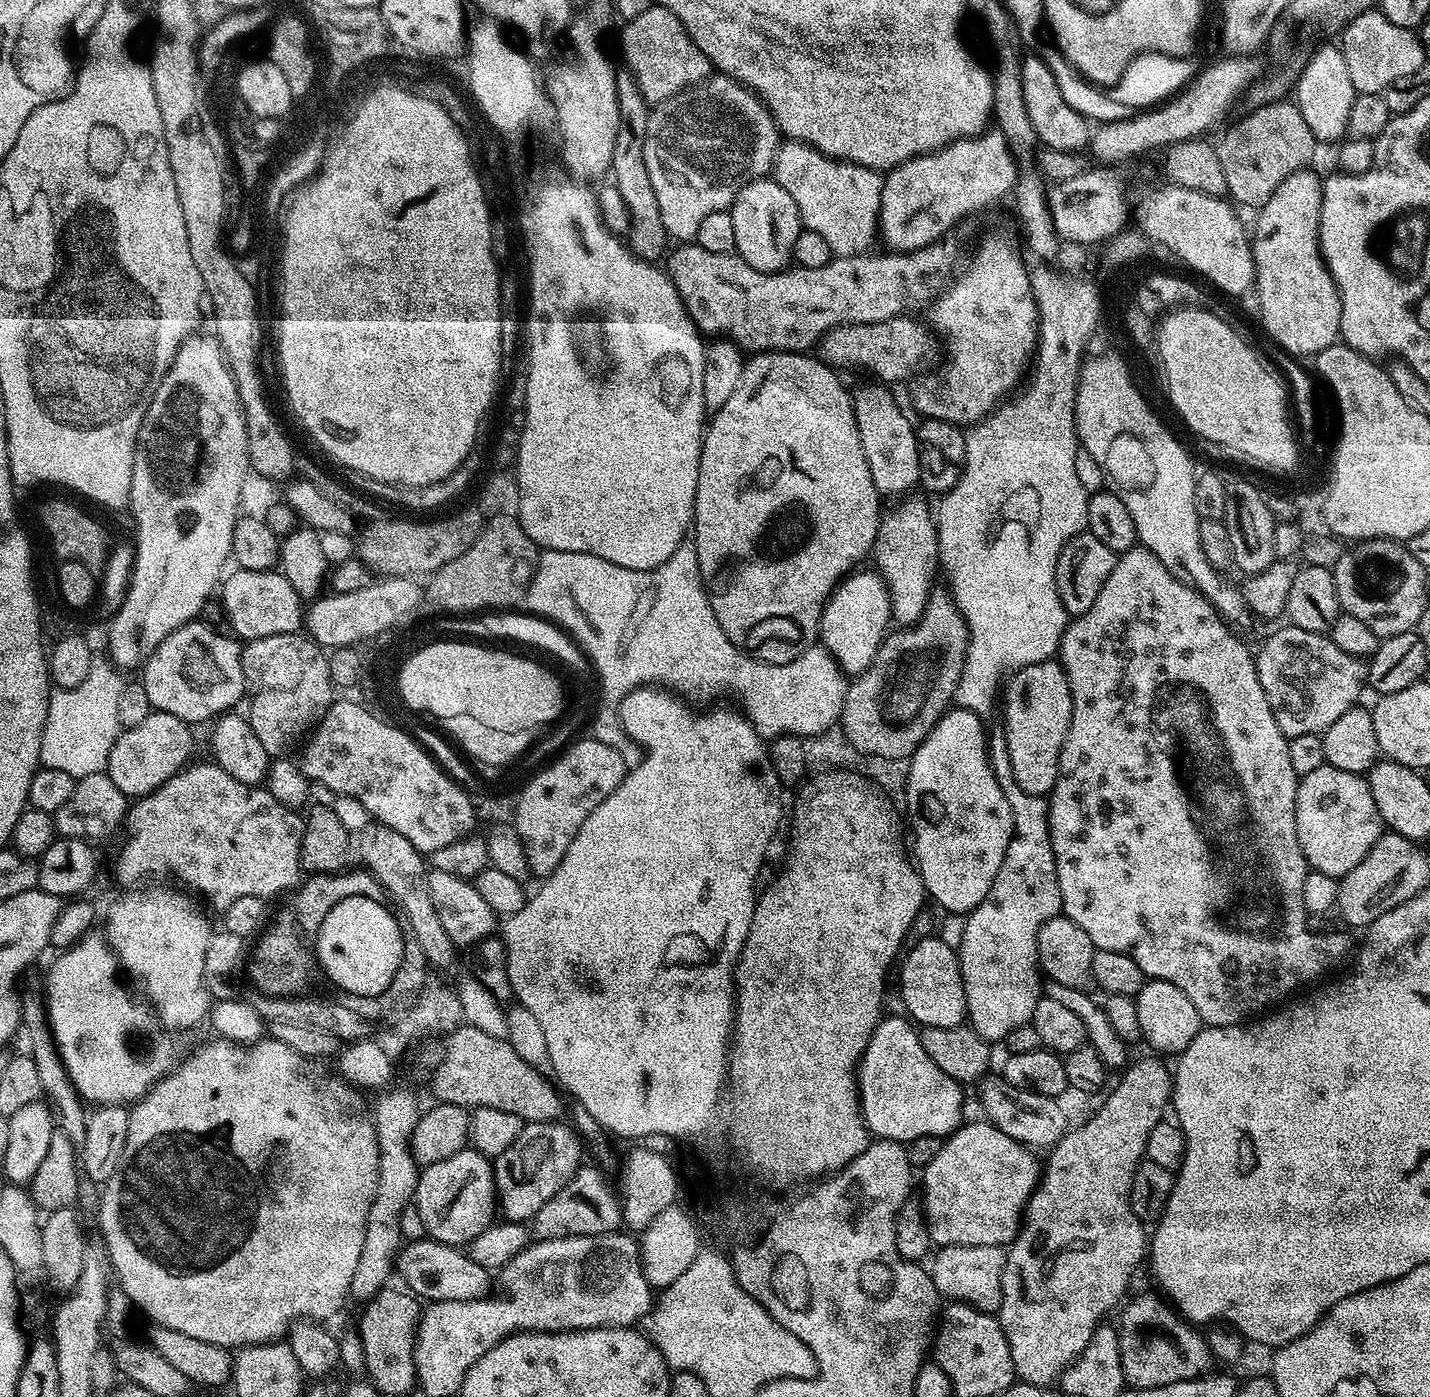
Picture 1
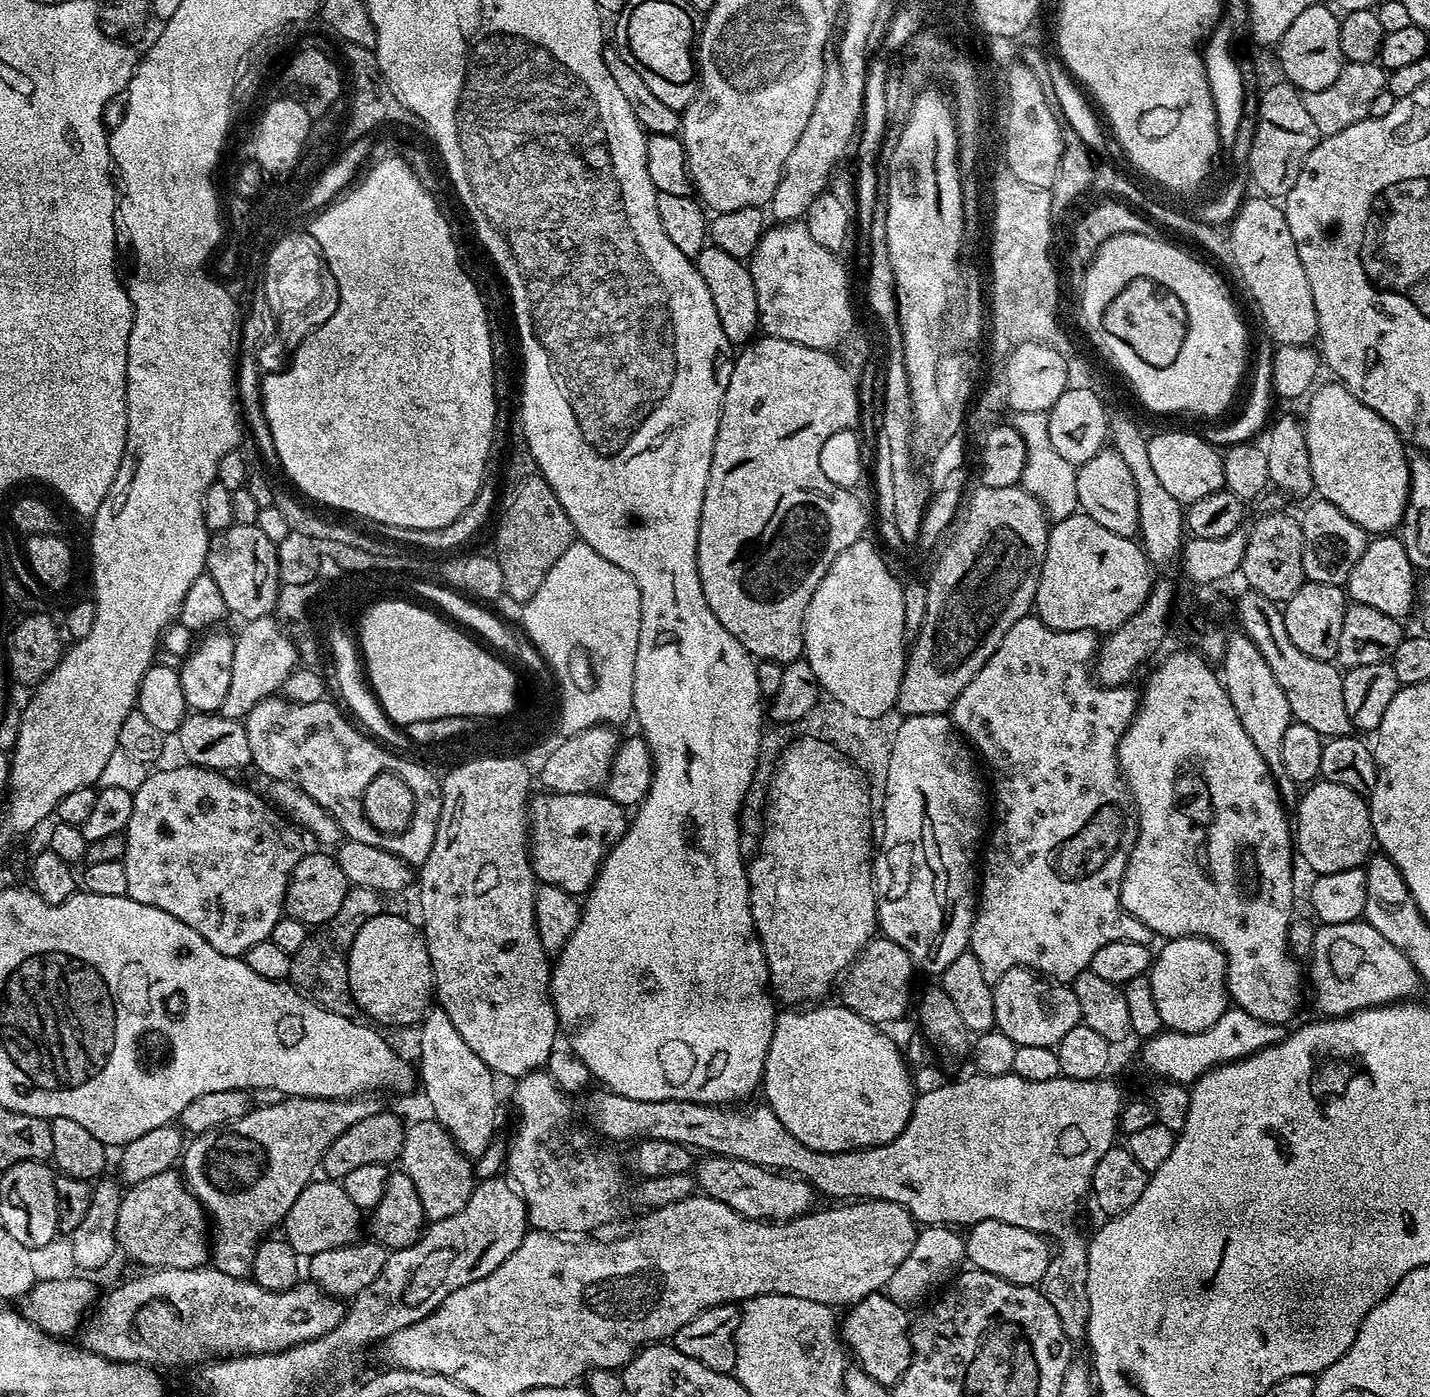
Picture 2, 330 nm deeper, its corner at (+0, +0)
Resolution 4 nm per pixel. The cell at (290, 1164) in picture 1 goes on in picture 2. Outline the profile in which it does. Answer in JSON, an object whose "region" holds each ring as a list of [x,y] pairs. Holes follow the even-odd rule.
{"region":[[[169,1170],[162,1174],[154,1174],[154,1178],[146,1178],[146,1182],[138,1182],[131,1185],[120,1197],[120,1209],[116,1219],[116,1242],[121,1253],[125,1252],[132,1260],[144,1264],[140,1266],[163,1266],[165,1268],[203,1268],[210,1256],[210,1220],[199,1202],[194,1199],[184,1183],[181,1173],[176,1170]]]}

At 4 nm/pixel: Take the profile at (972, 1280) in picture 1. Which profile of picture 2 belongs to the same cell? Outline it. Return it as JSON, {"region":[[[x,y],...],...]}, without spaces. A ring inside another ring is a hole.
{"region":[[[983,1220],[971,1225],[964,1236],[964,1254],[967,1263],[981,1268],[1006,1282],[1039,1285],[1048,1275],[1048,1267],[1054,1263],[1053,1253],[1048,1253],[1049,1241],[1041,1233],[1031,1232],[1022,1226],[1010,1226],[1010,1222]]]}

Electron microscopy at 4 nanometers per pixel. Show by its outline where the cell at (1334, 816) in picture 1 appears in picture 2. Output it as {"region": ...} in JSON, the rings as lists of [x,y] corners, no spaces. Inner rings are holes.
{"region":[[[1317,779],[1307,785],[1295,805],[1294,811],[1294,848],[1300,856],[1313,868],[1313,873],[1325,876],[1338,870],[1359,868],[1369,859],[1374,848],[1372,823],[1368,813],[1368,801],[1361,793],[1350,790],[1346,786],[1338,786],[1338,782],[1326,782]]]}

